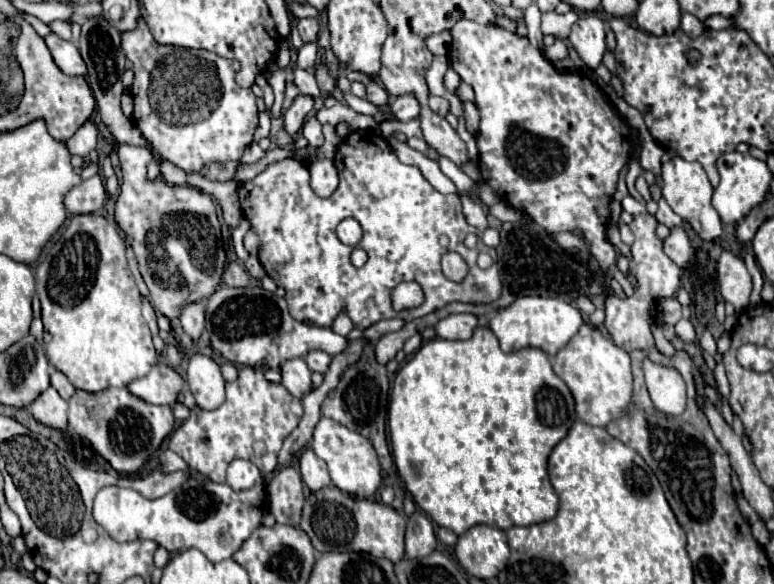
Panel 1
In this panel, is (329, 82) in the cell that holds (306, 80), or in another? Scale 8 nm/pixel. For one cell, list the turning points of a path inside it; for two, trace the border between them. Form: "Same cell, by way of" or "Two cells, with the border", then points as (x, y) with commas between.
Two cells, with the border (314, 70), (315, 79), (320, 91), (322, 91), (322, 94)

